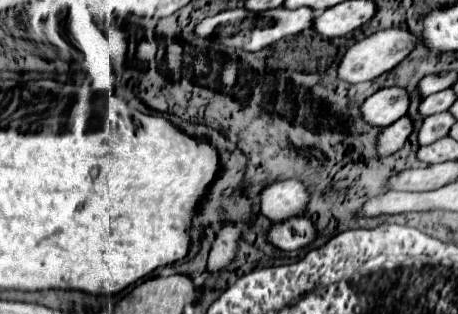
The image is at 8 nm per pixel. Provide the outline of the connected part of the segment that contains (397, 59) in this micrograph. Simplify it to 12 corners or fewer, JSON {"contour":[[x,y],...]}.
{"contour":[[393,26],[355,42],[339,64],[349,84],[373,80],[415,48]]}

